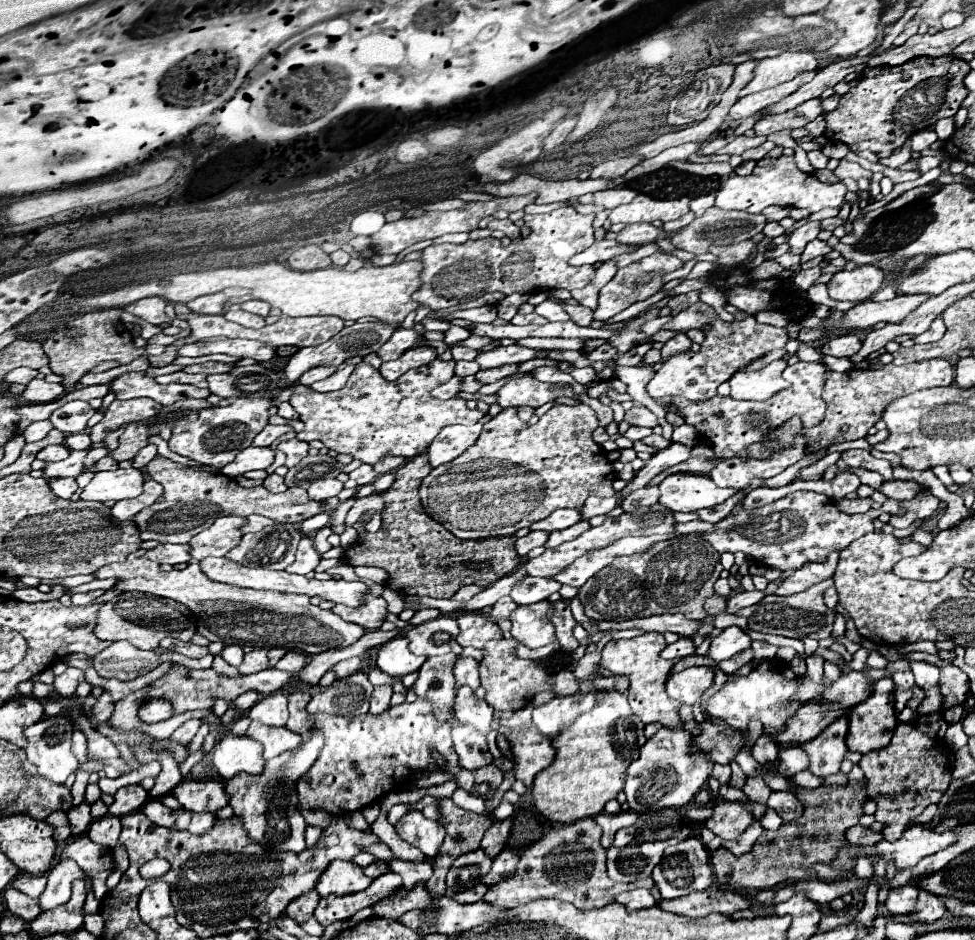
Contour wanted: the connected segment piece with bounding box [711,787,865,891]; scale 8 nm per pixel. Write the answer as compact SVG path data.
M797 787L797 797L803 803L805 811L797 821L783 823L779 831L763 831L753 849L743 855L735 857L725 847L717 849L711 855L711 865L715 877L721 885L729 887L747 887L747 889L771 889L781 881L798 881L816 878L811 865L825 863L825 859L835 859L841 848L841 841L845 838L845 831L857 825L859 817L863 815L863 801L865 801L865 787L861 791L847 791L845 787L819 787L813 791Z

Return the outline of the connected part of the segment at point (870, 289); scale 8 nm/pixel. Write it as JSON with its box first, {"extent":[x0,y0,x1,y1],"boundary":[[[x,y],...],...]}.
{"extent":[827,267,885,301],"boundary":[[[857,267],[857,269],[843,269],[833,275],[827,283],[829,297],[835,301],[869,301],[871,295],[881,289],[885,281],[885,273],[877,267]]]}

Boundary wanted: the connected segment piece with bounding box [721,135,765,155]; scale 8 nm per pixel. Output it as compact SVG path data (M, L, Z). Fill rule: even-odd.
M735 137L729 145L725 145L725 149L721 149L721 153L727 153L727 155L743 155L743 151L751 149L751 147L759 147L761 143L765 141L765 137Z

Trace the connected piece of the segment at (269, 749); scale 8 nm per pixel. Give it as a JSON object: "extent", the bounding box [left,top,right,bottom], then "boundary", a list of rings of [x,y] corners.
{"extent":[245,721,301,759],"boundary":[[[253,721],[245,733],[247,737],[259,741],[263,745],[263,757],[273,759],[283,751],[289,751],[301,743],[301,735],[291,733],[285,727],[269,727],[259,721]]]}

